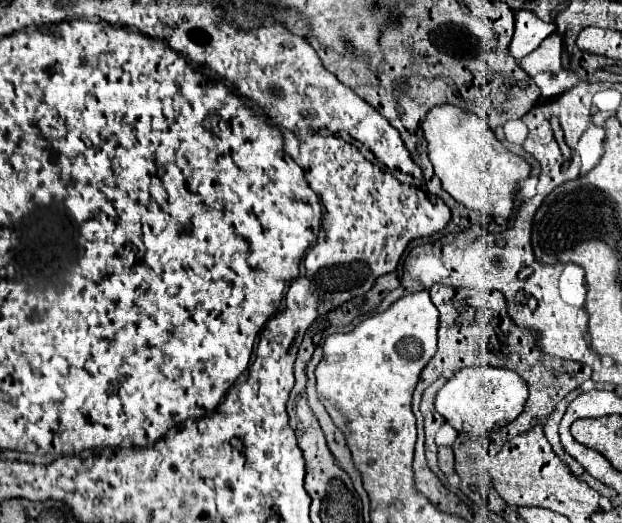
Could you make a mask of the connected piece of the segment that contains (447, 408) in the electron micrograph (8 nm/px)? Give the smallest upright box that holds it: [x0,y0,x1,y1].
[434,367,528,437]

